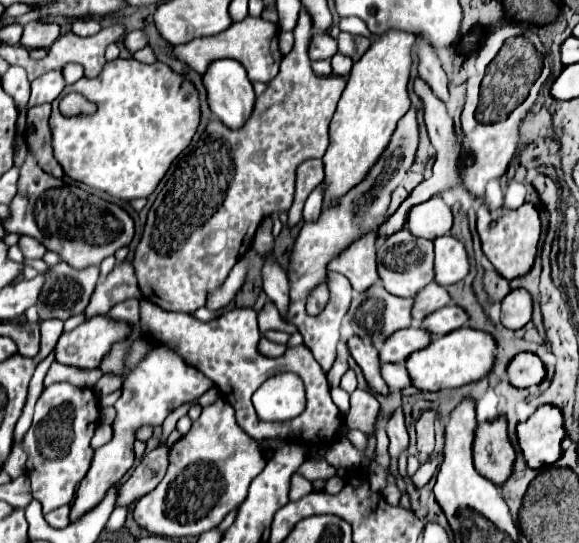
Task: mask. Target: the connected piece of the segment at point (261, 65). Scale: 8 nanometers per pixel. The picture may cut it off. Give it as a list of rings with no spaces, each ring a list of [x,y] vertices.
[[[247,16],[243,22],[235,22],[235,26],[227,28],[223,34],[217,34],[211,38],[195,38],[189,44],[175,46],[175,56],[187,62],[191,68],[199,70],[201,74],[203,70],[207,70],[211,62],[221,60],[221,58],[233,58],[233,60],[239,60],[247,68],[251,82],[269,84],[277,76],[279,64],[283,60],[279,52],[279,26],[273,22],[265,22],[263,18]]]

